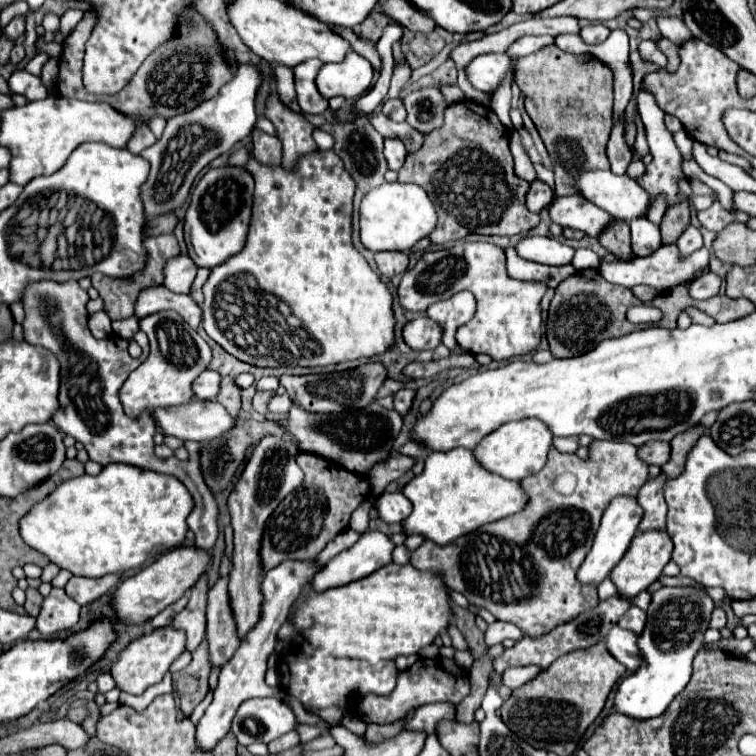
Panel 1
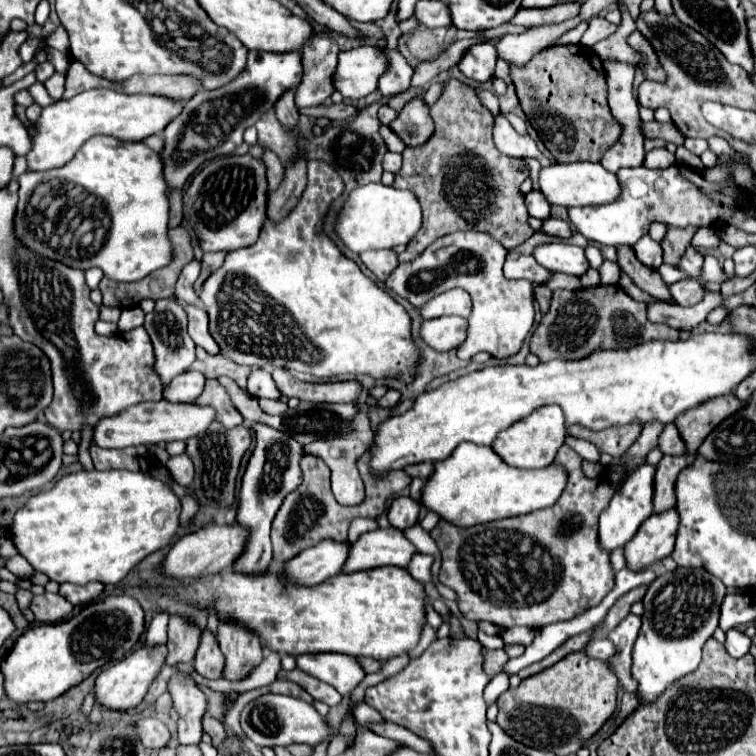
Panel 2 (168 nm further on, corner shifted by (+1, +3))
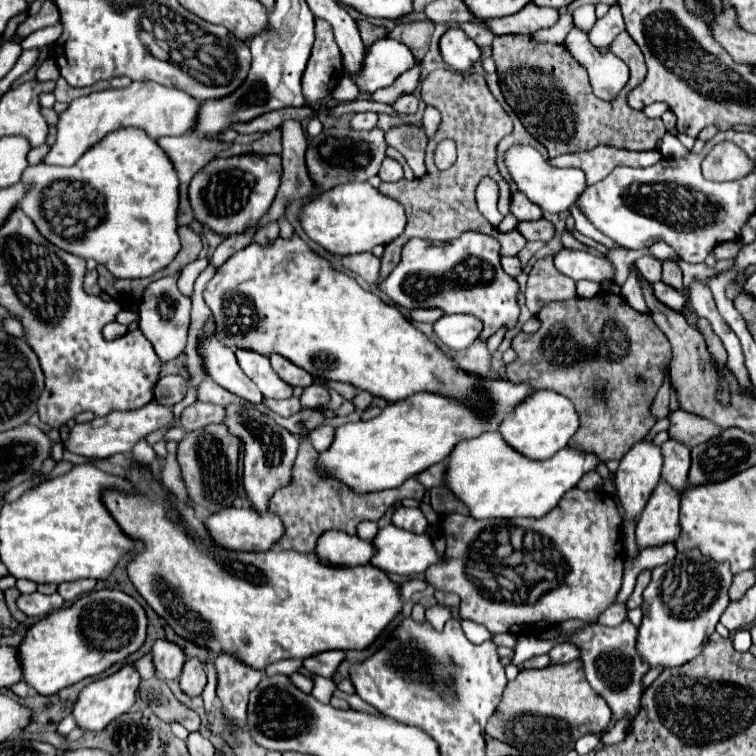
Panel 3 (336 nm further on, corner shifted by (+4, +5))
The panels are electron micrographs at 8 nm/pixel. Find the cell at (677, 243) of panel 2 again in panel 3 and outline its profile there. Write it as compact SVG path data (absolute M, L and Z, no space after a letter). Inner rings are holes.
M677 258L663 260L663 282L673 288L683 288L683 272L679 268Z

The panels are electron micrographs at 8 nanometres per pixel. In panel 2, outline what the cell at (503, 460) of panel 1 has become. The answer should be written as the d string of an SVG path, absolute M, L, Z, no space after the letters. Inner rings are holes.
M542 406L534 410L528 418L512 424L508 430L500 432L494 440L492 448L500 458L516 468L546 468L554 462L558 448L564 444L566 438L566 422L560 406Z

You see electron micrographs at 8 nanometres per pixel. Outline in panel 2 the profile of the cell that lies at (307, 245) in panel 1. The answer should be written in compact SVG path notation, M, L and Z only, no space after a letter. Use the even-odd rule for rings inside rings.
M312 160L308 162L308 186L300 198L300 202L296 204L296 208L288 214L288 218L284 218L280 224L274 224L270 220L264 222L264 228L260 232L260 238L256 244L242 248L242 250L234 250L230 254L226 254L226 260L222 264L222 268L218 268L202 286L202 294L200 300L204 304L204 310L210 316L210 334L212 338L218 342L222 354L226 358L230 358L236 364L242 366L252 366L252 368L286 368L286 370L296 370L296 372L304 372L304 374L312 374L318 378L328 378L328 376L338 376L338 374L368 374L376 380L384 380L384 378L394 378L394 380L402 380L404 384L412 384L418 372L418 364L420 364L420 350L414 346L412 342L412 322L408 312L404 310L404 306L400 306L392 296L388 296L382 288L376 286L376 282L372 282L368 276L364 276L360 272L360 268L348 260L338 248L336 244L324 236L322 232L322 220L324 214L330 206L330 202L334 198L338 198L344 192L344 182L340 178L340 174L328 166L326 162L320 160Z

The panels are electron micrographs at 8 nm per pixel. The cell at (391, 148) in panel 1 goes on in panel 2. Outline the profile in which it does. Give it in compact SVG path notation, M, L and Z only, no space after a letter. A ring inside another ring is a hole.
M388 152L384 156L384 160L382 160L382 166L384 166L386 172L396 174L400 170L400 166L402 166L402 156L400 154L394 154L394 152Z

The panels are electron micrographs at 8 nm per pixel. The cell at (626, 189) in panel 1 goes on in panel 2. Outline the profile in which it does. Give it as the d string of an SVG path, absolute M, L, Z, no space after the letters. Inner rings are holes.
M576 162L576 164L552 164L542 168L538 174L540 192L552 206L588 206L588 204L606 204L618 198L620 184L616 182L616 174L604 170L594 162Z

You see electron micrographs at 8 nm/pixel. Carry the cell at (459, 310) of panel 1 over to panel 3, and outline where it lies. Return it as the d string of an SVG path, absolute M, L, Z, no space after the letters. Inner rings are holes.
M417 308L417 310L411 310L411 318L415 322L429 322L429 324L433 324L441 316L443 316L441 308Z

